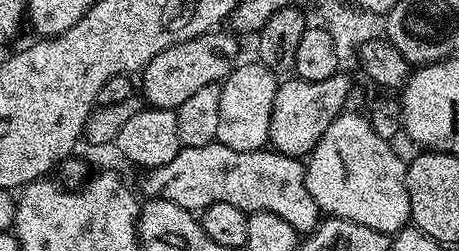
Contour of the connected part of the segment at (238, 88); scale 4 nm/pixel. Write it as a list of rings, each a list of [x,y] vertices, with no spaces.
[[[236,64],[221,82],[221,112],[216,141],[225,147],[233,147],[233,151],[257,151],[264,148],[270,139],[270,116],[273,115],[274,96],[277,95],[279,84],[277,74],[263,65]]]

